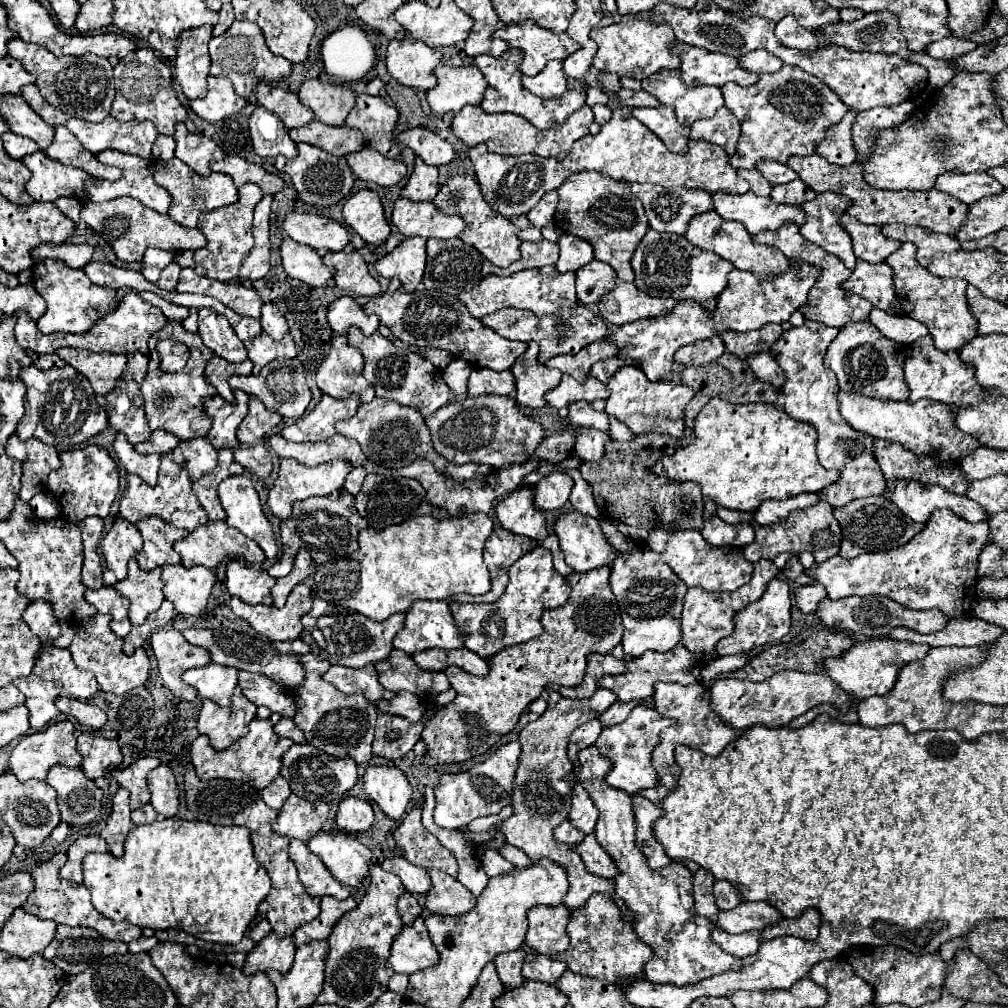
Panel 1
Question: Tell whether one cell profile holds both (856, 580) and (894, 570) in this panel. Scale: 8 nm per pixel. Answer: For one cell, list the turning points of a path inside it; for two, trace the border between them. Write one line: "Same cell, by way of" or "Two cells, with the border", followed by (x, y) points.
Same cell, by way of (875, 571)

